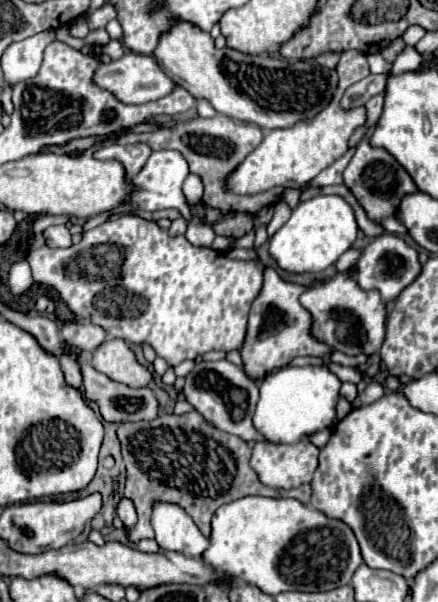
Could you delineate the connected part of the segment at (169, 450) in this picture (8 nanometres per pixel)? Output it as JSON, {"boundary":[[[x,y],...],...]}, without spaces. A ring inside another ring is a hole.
{"boundary":[[[187,412],[181,416],[163,414],[161,420],[121,424],[117,436],[121,440],[123,460],[127,466],[123,498],[133,502],[139,516],[137,526],[127,534],[131,542],[153,538],[153,528],[149,524],[149,506],[153,500],[183,506],[205,536],[209,536],[213,512],[219,506],[243,496],[253,494],[269,498],[295,498],[301,504],[311,500],[311,486],[299,486],[291,490],[273,490],[263,486],[249,466],[251,448],[239,436],[213,428],[197,412]]]}

